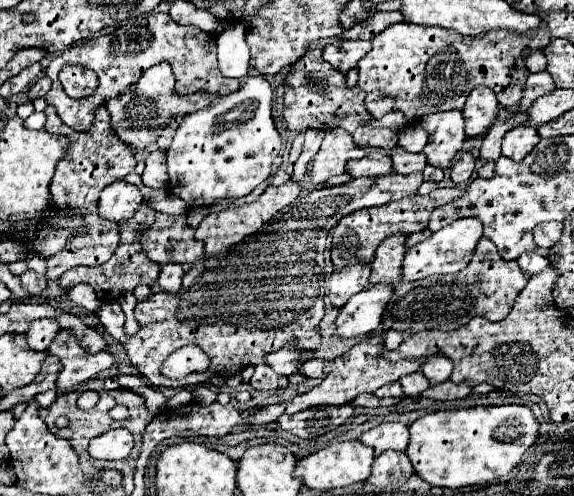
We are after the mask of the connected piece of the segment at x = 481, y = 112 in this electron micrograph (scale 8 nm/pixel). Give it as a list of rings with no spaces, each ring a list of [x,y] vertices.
[[[489,87],[473,89],[463,109],[467,137],[483,137],[495,121],[497,109],[499,109],[499,101]]]

